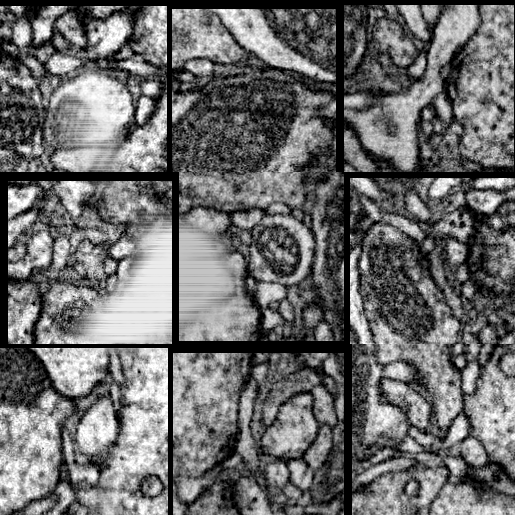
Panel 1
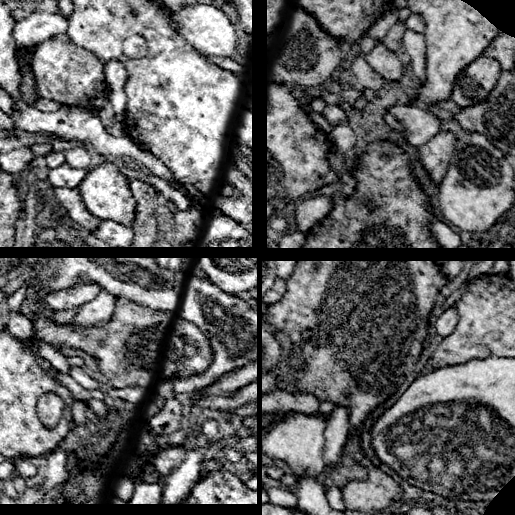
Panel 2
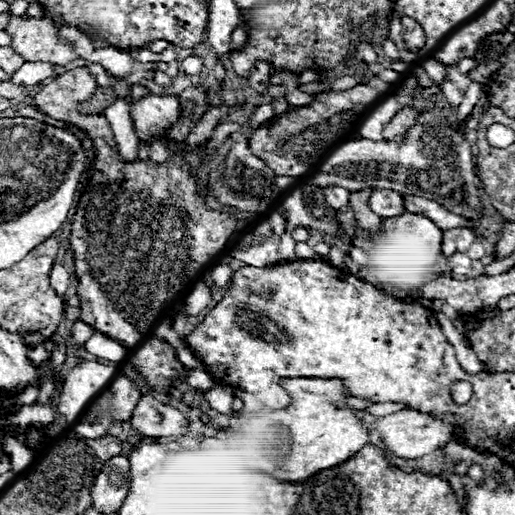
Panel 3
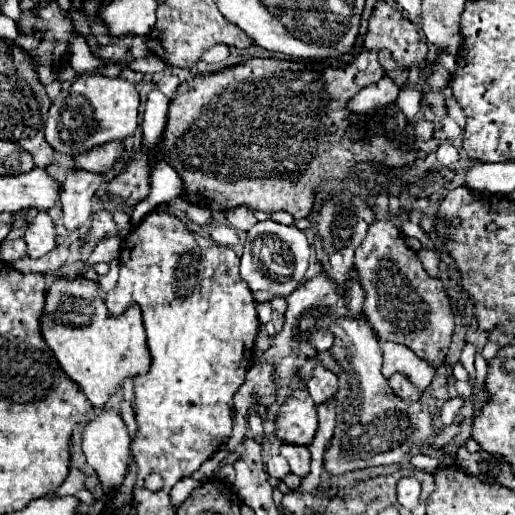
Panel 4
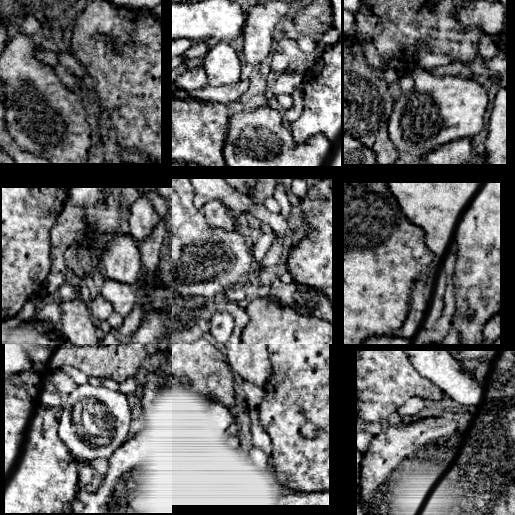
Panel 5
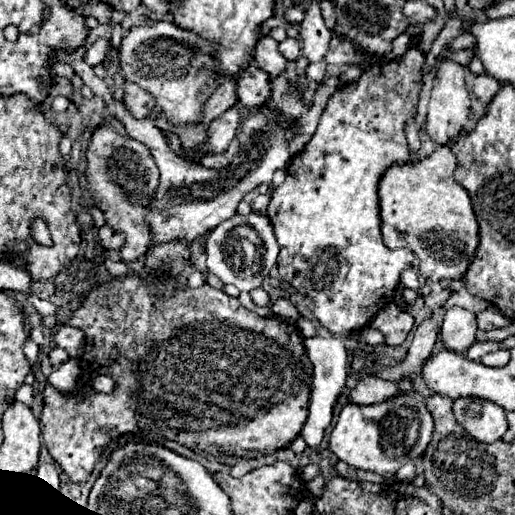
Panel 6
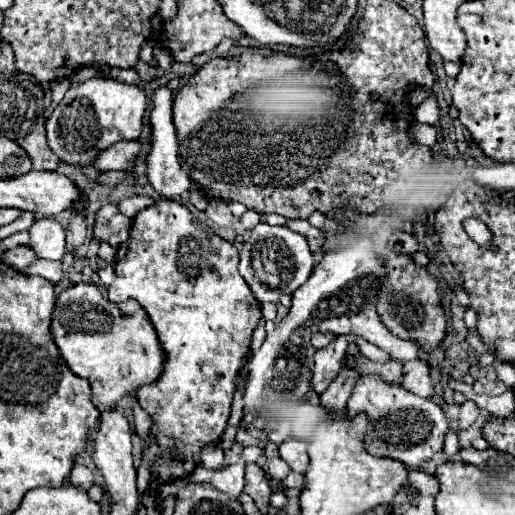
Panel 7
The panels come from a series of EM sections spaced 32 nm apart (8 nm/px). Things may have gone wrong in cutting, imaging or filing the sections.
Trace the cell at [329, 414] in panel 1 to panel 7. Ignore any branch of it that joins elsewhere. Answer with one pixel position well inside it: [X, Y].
[327, 362]

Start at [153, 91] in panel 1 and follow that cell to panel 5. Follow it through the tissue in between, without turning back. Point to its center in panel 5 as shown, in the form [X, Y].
[361, 441]

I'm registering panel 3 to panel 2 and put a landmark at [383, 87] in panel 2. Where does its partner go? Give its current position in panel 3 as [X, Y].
[191, 445]

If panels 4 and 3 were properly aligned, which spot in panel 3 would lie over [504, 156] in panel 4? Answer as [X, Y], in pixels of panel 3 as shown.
[203, 6]

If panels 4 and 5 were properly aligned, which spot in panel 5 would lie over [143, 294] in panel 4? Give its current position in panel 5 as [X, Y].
[330, 126]

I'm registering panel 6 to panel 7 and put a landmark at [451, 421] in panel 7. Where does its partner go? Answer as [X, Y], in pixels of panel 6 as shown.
[110, 51]

